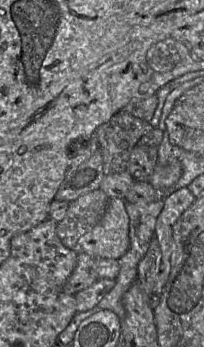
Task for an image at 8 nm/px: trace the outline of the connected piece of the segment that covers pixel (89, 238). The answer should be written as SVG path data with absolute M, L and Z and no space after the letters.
M110 198L99 223L81 236L77 250L94 258L119 260L130 246L129 223L125 200Z

